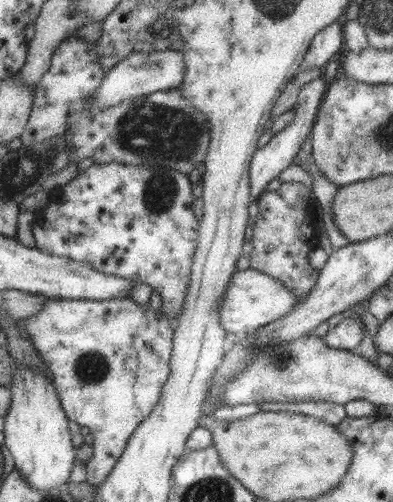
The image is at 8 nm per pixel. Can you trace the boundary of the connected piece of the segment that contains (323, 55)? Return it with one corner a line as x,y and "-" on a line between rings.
336,20
321,29
310,41
299,69
310,66
323,69
329,59
337,57
342,51
342,36
342,20

